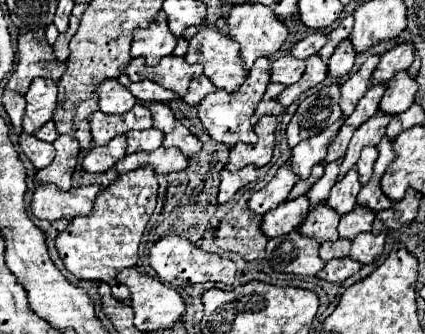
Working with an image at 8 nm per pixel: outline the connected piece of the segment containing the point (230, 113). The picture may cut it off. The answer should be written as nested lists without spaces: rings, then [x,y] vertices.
[[[257,58],[247,80],[243,82],[243,86],[233,92],[233,94],[227,94],[223,90],[215,90],[213,94],[205,96],[199,106],[197,106],[197,116],[203,124],[203,128],[207,130],[207,134],[217,140],[217,142],[223,142],[225,146],[233,148],[237,142],[245,142],[245,144],[255,144],[257,142],[257,134],[253,132],[253,126],[251,126],[251,116],[259,104],[259,100],[263,98],[265,94],[265,88],[269,84],[269,78],[271,78],[271,70],[269,70],[271,62],[269,58]]]

